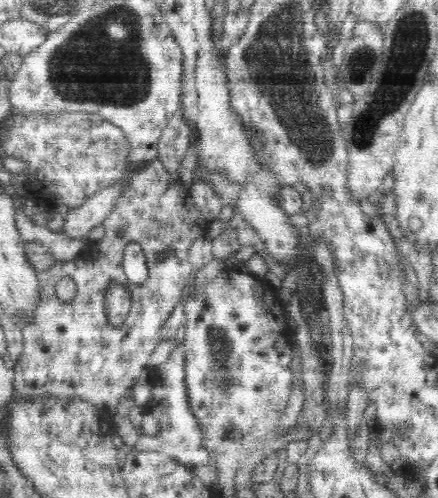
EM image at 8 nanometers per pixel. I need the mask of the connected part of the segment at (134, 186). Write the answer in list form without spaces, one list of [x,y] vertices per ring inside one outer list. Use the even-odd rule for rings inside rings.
[[[158,158],[131,170],[117,205],[102,225],[105,235],[96,242],[96,254],[88,252],[88,258],[84,262],[78,262],[78,258],[74,257],[71,261],[56,261],[47,271],[37,271],[42,301],[36,308],[34,322],[22,329],[23,351],[13,369],[16,394],[80,398],[101,410],[118,411],[117,405],[122,397],[130,395],[134,382],[143,375],[149,375],[149,358],[161,342],[160,327],[171,316],[173,309],[184,302],[193,282],[196,270],[189,263],[192,240],[216,231],[212,224],[202,219],[200,211],[194,207],[186,173],[181,172],[176,178],[172,177]],[[130,243],[138,243],[147,258],[149,279],[140,286],[129,284],[122,269],[123,252]],[[64,276],[70,276],[78,284],[78,294],[70,304],[60,306],[60,300],[54,296],[54,286]],[[112,283],[122,285],[131,294],[129,316],[120,327],[112,325],[106,317],[107,290]]]

